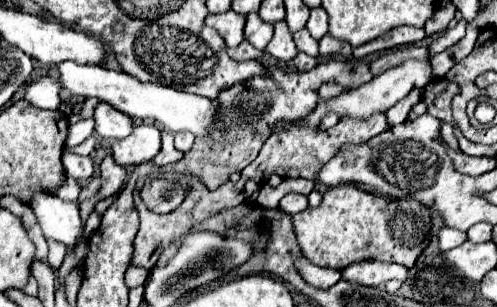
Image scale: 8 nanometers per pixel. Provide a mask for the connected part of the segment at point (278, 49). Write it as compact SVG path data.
M285 22L275 24L275 34L273 34L273 38L271 38L271 42L267 44L265 50L271 56L275 56L277 60L283 60L283 62L293 60L297 56L299 50L297 50L297 46L293 42L293 36L289 32L289 26Z

